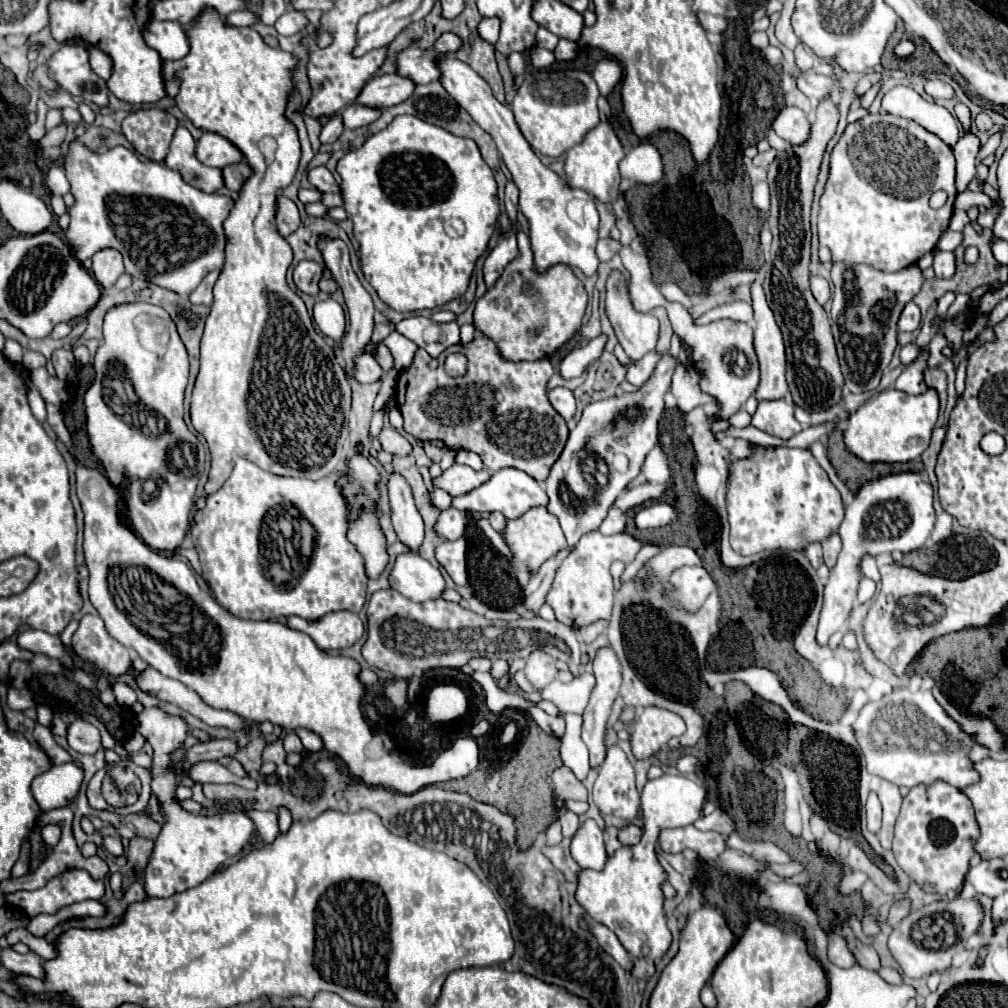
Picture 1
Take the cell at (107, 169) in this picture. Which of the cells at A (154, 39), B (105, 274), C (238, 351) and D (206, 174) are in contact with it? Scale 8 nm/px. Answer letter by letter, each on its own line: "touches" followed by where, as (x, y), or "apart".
A: apart
B: touches (117, 250)
C: touches (226, 236)
D: touches (186, 180)

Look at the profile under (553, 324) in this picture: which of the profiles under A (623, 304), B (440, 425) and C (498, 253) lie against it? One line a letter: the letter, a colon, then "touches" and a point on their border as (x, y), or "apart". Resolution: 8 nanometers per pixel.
A: apart
B: touches (502, 356)
C: touches (508, 262)

